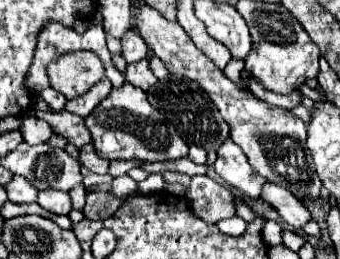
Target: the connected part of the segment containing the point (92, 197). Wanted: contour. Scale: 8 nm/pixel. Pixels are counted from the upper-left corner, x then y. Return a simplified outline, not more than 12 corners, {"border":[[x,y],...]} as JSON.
{"border":[[89,191],[87,219],[109,219],[125,199],[109,191]]}

